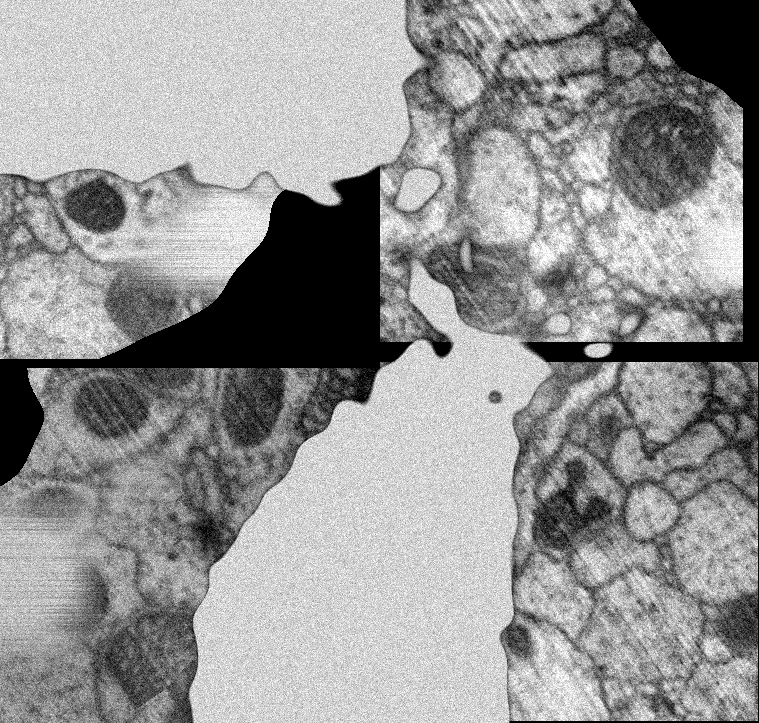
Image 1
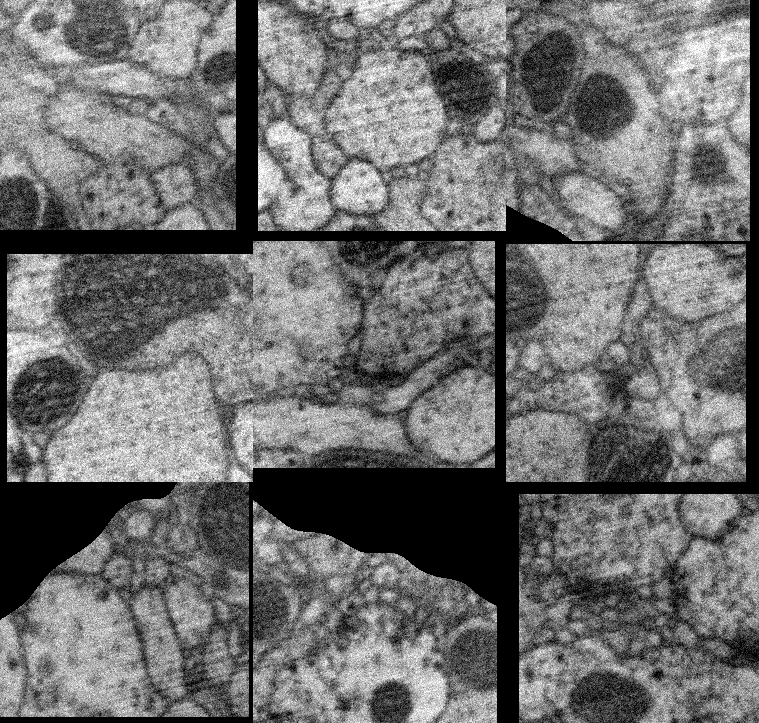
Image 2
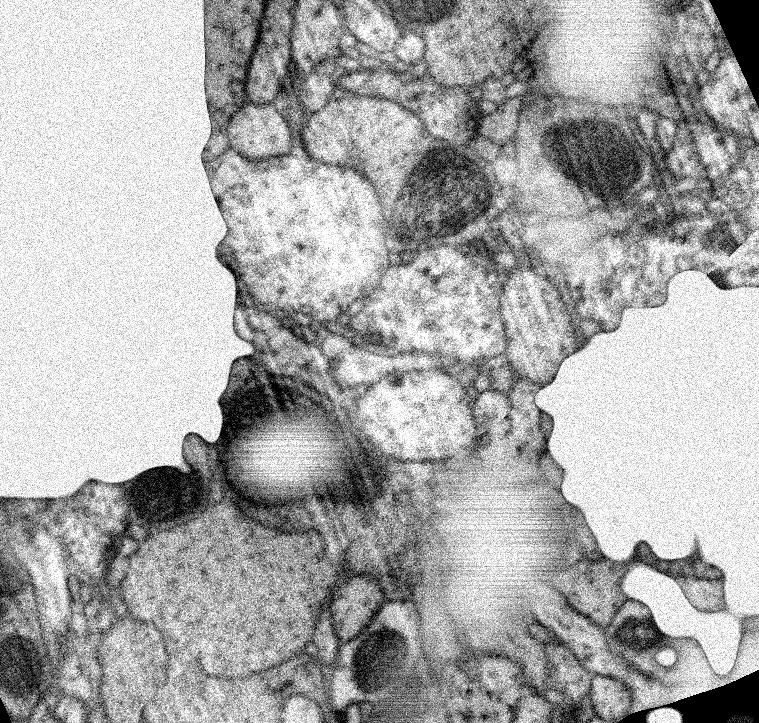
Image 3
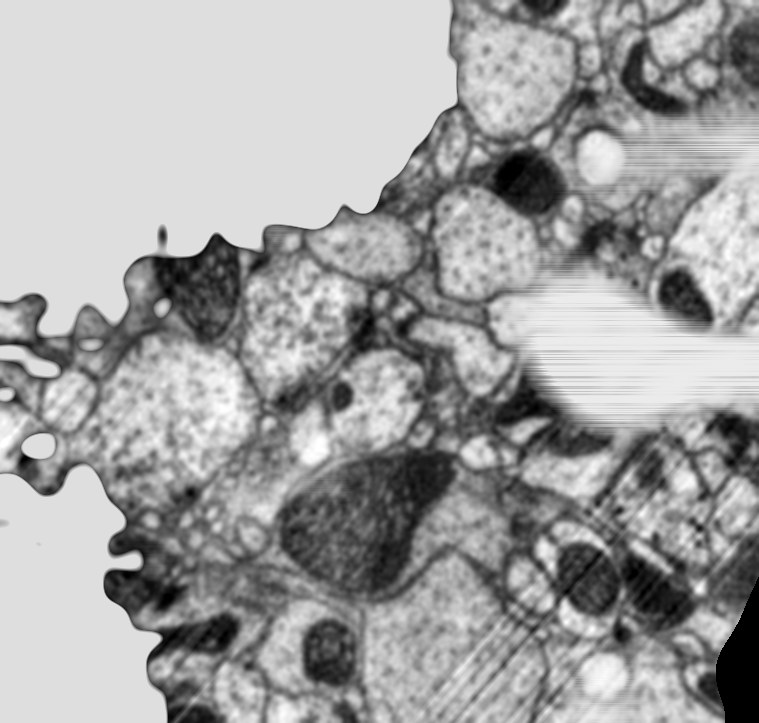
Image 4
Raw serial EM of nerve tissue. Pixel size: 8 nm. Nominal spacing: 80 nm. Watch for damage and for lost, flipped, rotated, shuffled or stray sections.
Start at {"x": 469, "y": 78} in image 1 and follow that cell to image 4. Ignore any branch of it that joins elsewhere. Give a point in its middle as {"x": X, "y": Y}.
{"x": 69, "y": 398}

